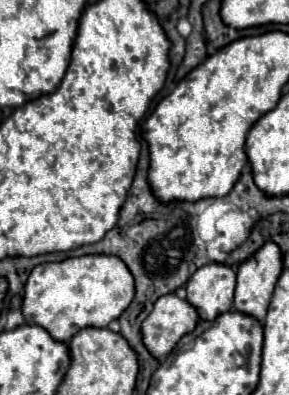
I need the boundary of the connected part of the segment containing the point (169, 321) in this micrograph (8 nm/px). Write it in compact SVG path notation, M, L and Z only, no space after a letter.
M168 293L168 295L162 295L156 303L154 303L154 309L152 313L144 319L142 323L142 337L144 337L144 343L148 347L148 351L154 355L154 357L162 357L162 355L168 355L176 343L194 331L196 323L200 321L200 313L198 309L188 303L186 299L180 299L176 293Z

